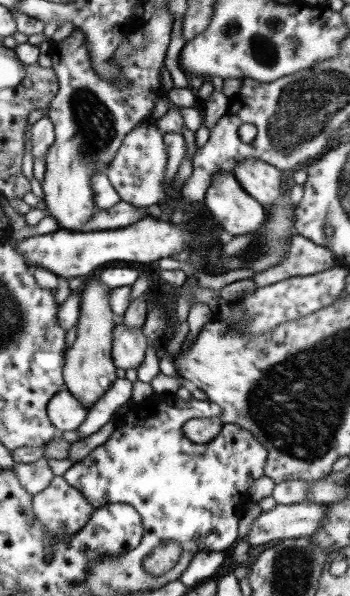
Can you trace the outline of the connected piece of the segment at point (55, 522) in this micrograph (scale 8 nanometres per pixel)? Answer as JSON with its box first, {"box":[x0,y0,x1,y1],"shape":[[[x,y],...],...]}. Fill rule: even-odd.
{"box":[32,476,95,539],"shape":[[[55,476],[45,490],[33,496],[32,512],[34,512],[35,518],[40,520],[44,530],[50,534],[50,538],[52,536],[59,538],[60,536],[61,539],[66,539],[74,536],[75,532],[80,532],[95,510],[88,504],[86,498],[76,490],[76,487],[70,486],[63,476]]]}

